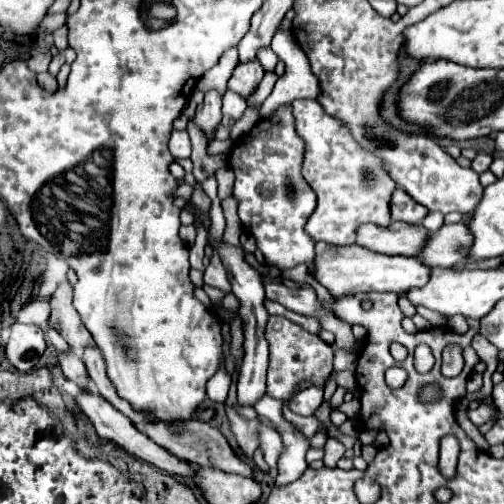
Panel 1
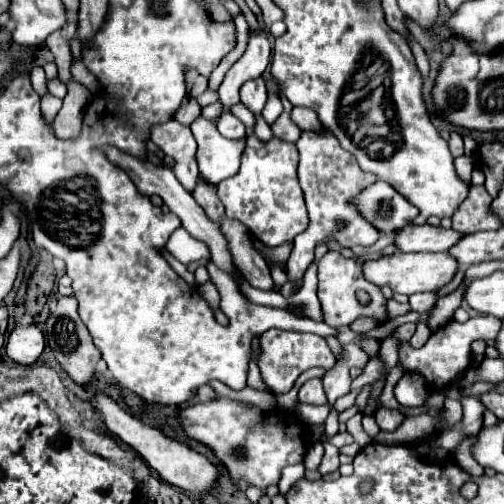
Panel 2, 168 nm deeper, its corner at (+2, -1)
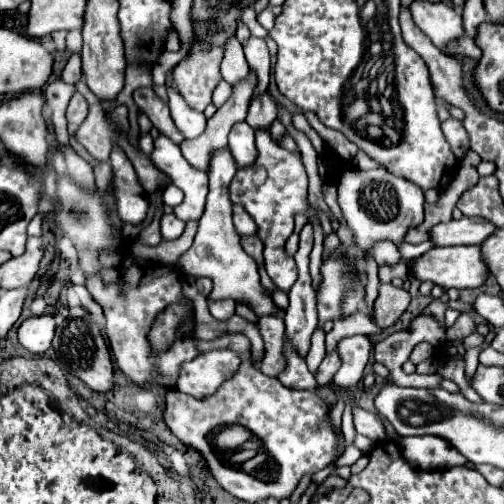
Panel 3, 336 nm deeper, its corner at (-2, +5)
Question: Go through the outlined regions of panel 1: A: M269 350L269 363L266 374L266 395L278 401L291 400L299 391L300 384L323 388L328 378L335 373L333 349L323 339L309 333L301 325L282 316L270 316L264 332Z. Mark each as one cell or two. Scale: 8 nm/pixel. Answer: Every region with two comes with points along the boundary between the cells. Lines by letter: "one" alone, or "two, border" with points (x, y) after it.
A: one

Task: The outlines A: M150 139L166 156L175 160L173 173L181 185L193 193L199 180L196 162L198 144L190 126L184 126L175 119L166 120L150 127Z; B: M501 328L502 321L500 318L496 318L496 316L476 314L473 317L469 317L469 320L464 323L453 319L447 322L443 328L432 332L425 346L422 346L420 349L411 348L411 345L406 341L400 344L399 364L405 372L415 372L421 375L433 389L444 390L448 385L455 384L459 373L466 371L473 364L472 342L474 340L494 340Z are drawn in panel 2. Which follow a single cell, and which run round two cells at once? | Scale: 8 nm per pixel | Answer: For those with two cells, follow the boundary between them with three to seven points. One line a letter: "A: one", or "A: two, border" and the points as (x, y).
A: one
B: one

